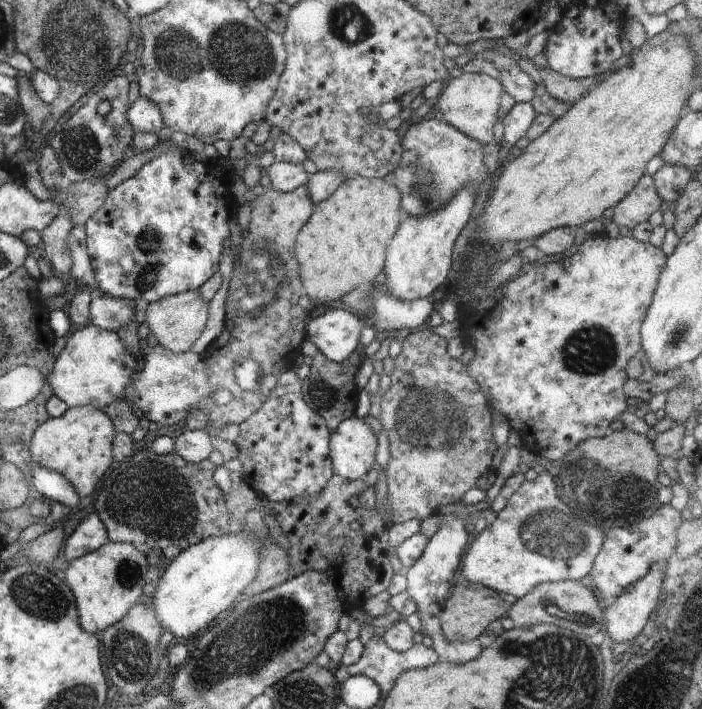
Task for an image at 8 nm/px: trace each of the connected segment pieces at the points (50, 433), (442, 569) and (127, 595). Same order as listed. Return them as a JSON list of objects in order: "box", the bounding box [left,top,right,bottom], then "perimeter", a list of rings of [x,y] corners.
[{"box":[29,405,116,497],"perimeter":[[[89,405],[70,407],[63,416],[50,417],[36,428],[29,452],[34,465],[62,474],[78,496],[85,497],[94,491],[106,470],[114,464],[112,446],[116,433],[104,410]]]},{"box":[404,514,483,664],"perimeter":[[[446,514],[442,522],[432,536],[429,538],[424,554],[418,558],[418,562],[414,566],[410,566],[404,571],[407,580],[406,592],[410,594],[410,598],[417,604],[417,612],[421,620],[421,628],[426,630],[427,634],[433,640],[433,648],[439,656],[440,661],[450,662],[452,664],[464,664],[474,658],[480,656],[483,646],[478,642],[478,639],[470,642],[459,642],[458,644],[450,645],[441,630],[439,618],[443,604],[449,596],[451,589],[450,582],[455,580],[454,574],[458,572],[460,566],[460,557],[464,554],[468,544],[468,531],[466,530],[466,520],[457,514]]]},{"box":[66,541,149,635],"perimeter":[[[107,541],[101,548],[69,562],[66,568],[66,584],[77,603],[77,612],[81,628],[96,635],[113,626],[124,618],[132,606],[143,599],[143,588],[147,583],[149,570],[148,558],[140,553],[131,543],[112,543]]]}]

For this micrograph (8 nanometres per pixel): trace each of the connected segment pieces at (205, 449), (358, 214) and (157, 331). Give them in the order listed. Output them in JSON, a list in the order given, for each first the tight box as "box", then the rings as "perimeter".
[{"box":[175,429,212,464],"perimeter":[[[186,429],[175,442],[175,454],[191,464],[199,464],[209,459],[212,450],[211,438],[206,430]]]},{"box":[295,176,408,306],"perimeter":[[[356,176],[345,182],[326,200],[313,206],[309,222],[300,230],[295,241],[295,256],[299,265],[299,276],[303,292],[317,305],[334,306],[347,293],[371,284],[384,271],[388,244],[398,226],[408,214],[401,208],[401,193],[393,183],[384,179],[368,179]]]},{"box":[146,289,210,354],"perimeter":[[[198,289],[150,302],[146,308],[146,321],[150,331],[156,336],[158,345],[174,354],[191,351],[192,346],[198,342],[198,338],[205,329],[210,315],[209,303],[210,301],[202,300]]]}]

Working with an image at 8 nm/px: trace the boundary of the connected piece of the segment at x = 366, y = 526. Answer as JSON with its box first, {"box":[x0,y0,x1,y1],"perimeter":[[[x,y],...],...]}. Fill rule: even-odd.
{"box":[271,479,397,614],"perimeter":[[[364,479],[346,484],[330,480],[316,500],[308,502],[307,497],[295,496],[292,500],[271,501],[274,518],[290,542],[291,575],[298,576],[306,570],[324,572],[336,586],[342,610],[348,614],[360,609],[369,598],[386,591],[394,575],[390,558],[397,553],[390,546],[388,532],[377,509],[375,491],[374,485],[367,486]],[[298,546],[302,552],[298,552]]]}

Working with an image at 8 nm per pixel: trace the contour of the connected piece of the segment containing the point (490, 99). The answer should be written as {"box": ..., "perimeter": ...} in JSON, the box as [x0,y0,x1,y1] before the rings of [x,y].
{"box":[438,73,504,145],"perimeter":[[[477,73],[460,74],[458,78],[450,77],[438,97],[438,108],[446,118],[446,123],[476,140],[480,145],[495,144],[493,131],[504,93],[501,82],[490,76]]]}

